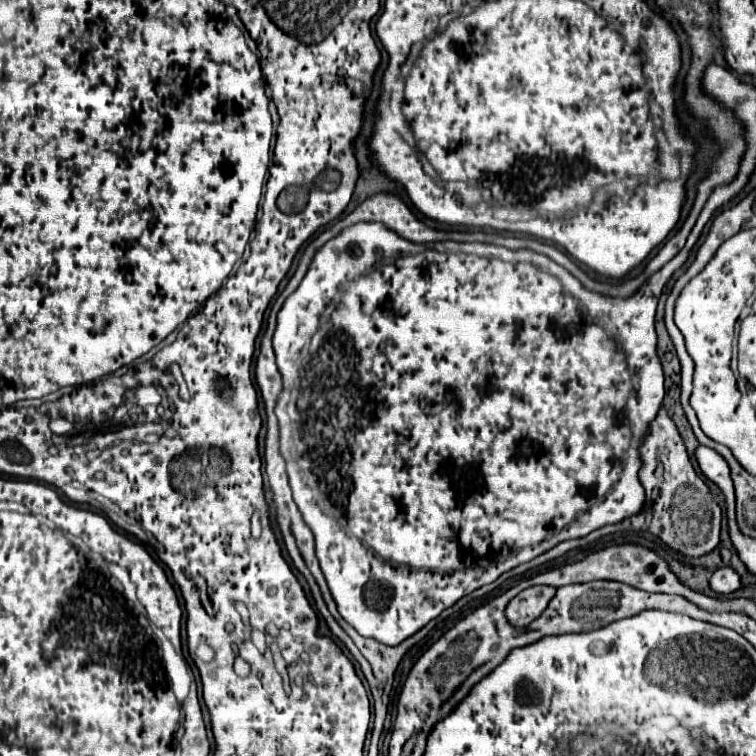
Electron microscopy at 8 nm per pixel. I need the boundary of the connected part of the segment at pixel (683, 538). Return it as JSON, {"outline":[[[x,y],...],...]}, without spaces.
{"outline":[[[663,407],[651,425],[651,433],[643,439],[641,459],[643,459],[643,469],[639,473],[639,479],[641,479],[641,485],[645,487],[645,493],[649,495],[649,491],[653,491],[653,489],[657,489],[661,493],[661,497],[657,497],[657,501],[653,501],[653,507],[651,507],[653,519],[649,521],[647,527],[645,527],[645,513],[641,513],[641,515],[625,519],[621,523],[606,525],[583,538],[561,542],[535,559],[539,559],[539,563],[542,565],[564,555],[569,550],[583,549],[607,534],[624,531],[649,531],[655,537],[659,537],[667,547],[671,547],[673,551],[677,551],[685,557],[703,557],[703,555],[711,553],[719,545],[721,509],[713,501],[713,495],[711,495],[709,487],[705,485],[705,481],[695,473],[695,469],[689,461],[687,449],[683,445],[683,439],[679,435],[679,431],[675,429],[675,425],[669,421],[669,415]]]}

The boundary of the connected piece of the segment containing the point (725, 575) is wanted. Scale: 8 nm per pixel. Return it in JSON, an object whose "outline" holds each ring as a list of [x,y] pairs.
{"outline":[[[723,567],[723,569],[717,569],[711,575],[709,585],[711,585],[713,593],[717,593],[717,595],[729,595],[729,593],[735,593],[739,589],[741,581],[739,581],[739,575],[731,567]]]}

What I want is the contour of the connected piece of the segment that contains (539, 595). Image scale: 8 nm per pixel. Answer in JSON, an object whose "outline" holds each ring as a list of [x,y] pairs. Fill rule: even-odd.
{"outline":[[[537,585],[521,591],[515,599],[509,601],[505,609],[507,621],[513,627],[527,627],[531,621],[535,621],[541,615],[541,611],[547,607],[553,595],[555,589],[549,589],[545,585]]]}

